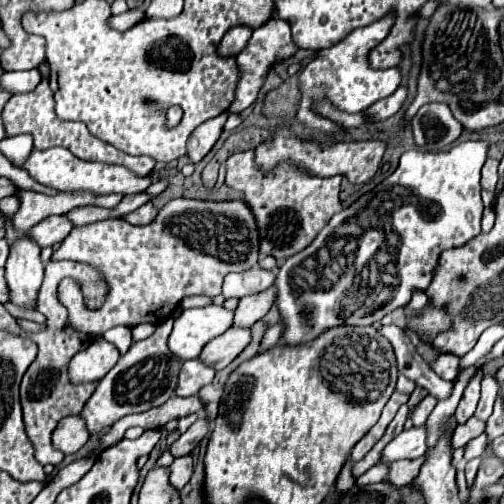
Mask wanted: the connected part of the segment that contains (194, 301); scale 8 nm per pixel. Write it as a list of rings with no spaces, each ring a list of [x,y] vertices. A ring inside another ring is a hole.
[[[192,295],[192,297],[184,297],[182,299],[182,307],[188,309],[188,307],[206,307],[210,305],[212,299],[206,297],[206,295]]]

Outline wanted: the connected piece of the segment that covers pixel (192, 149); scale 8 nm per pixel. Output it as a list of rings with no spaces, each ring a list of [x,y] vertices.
[[[224,111],[220,117],[208,119],[202,125],[198,125],[192,133],[192,137],[188,139],[188,157],[192,163],[198,163],[216,143],[216,139],[220,137],[220,131],[224,127],[228,119],[228,111]]]

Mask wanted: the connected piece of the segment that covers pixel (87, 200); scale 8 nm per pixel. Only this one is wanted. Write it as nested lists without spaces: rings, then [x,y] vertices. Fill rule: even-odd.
[[[21,190],[21,205],[16,215],[8,217],[14,229],[20,233],[26,233],[30,227],[34,227],[38,221],[50,217],[50,215],[64,215],[72,207],[78,205],[96,205],[96,207],[106,207],[112,209],[120,203],[120,195],[104,195],[104,197],[94,197],[92,193],[86,191],[74,191],[74,193],[58,193],[56,197],[48,197],[44,193],[36,191]]]

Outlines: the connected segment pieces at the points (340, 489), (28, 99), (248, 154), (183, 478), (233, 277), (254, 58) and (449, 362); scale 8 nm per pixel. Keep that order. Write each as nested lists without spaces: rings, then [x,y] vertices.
[[[349,456],[336,480],[336,491],[339,494],[347,493],[355,484],[356,479],[352,476],[351,457]]]
[[[40,81],[40,85],[24,95],[12,95],[8,99],[8,103],[2,109],[2,121],[4,121],[4,129],[6,129],[6,137],[12,135],[20,135],[20,133],[30,133],[34,135],[34,147],[36,149],[48,149],[48,147],[64,147],[70,149],[76,157],[84,159],[84,161],[102,161],[108,165],[124,165],[128,167],[132,173],[136,175],[150,175],[156,161],[152,157],[132,157],[126,155],[118,149],[114,149],[112,145],[100,141],[98,137],[92,137],[92,133],[88,131],[88,127],[84,123],[76,123],[76,121],[62,121],[56,117],[54,113],[54,99],[52,99],[52,91],[48,87],[48,81]]]
[[[244,151],[228,157],[226,167],[226,185],[232,189],[242,189],[242,199],[244,203],[248,203],[256,219],[260,231],[260,255],[272,255],[278,261],[306,249],[308,243],[316,239],[316,233],[324,229],[328,219],[342,211],[340,181],[340,175],[322,179],[298,173],[288,163],[280,165],[268,175],[258,173],[254,163],[254,151]]]
[[[184,455],[180,459],[174,459],[174,463],[170,465],[170,485],[180,491],[190,481],[190,475],[192,475],[192,457]]]
[[[252,267],[248,271],[244,271],[244,273],[230,273],[224,279],[222,295],[224,295],[224,299],[230,299],[230,297],[240,299],[244,295],[262,293],[262,291],[270,289],[272,283],[274,283],[274,273],[272,271]]]
[[[270,19],[268,23],[260,25],[254,33],[252,33],[252,39],[248,41],[246,49],[236,57],[236,63],[238,63],[238,85],[236,85],[236,97],[230,105],[230,113],[240,113],[249,106],[251,106],[258,97],[260,87],[264,83],[264,77],[270,69],[272,63],[276,63],[276,59],[282,59],[282,57],[290,57],[292,53],[296,53],[296,45],[292,43],[292,37],[290,37],[290,25],[282,19]]]
[[[438,355],[436,361],[430,363],[436,375],[442,375],[444,379],[452,381],[458,373],[458,357],[456,355]]]

